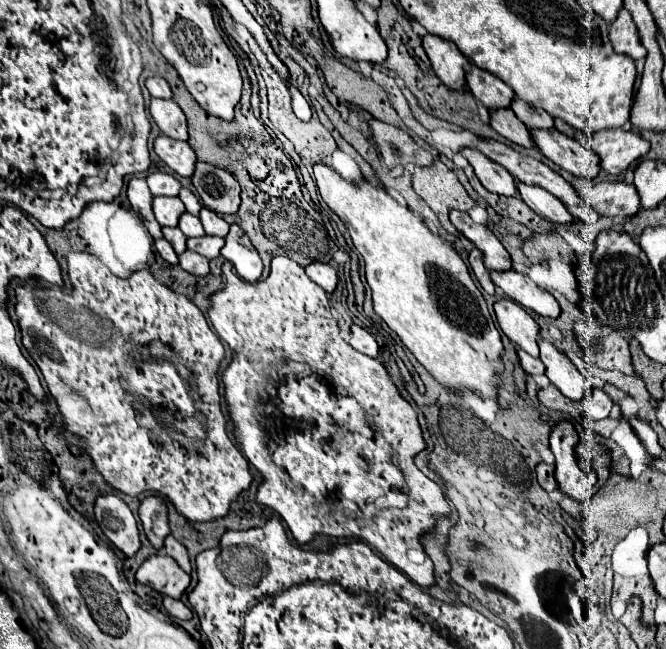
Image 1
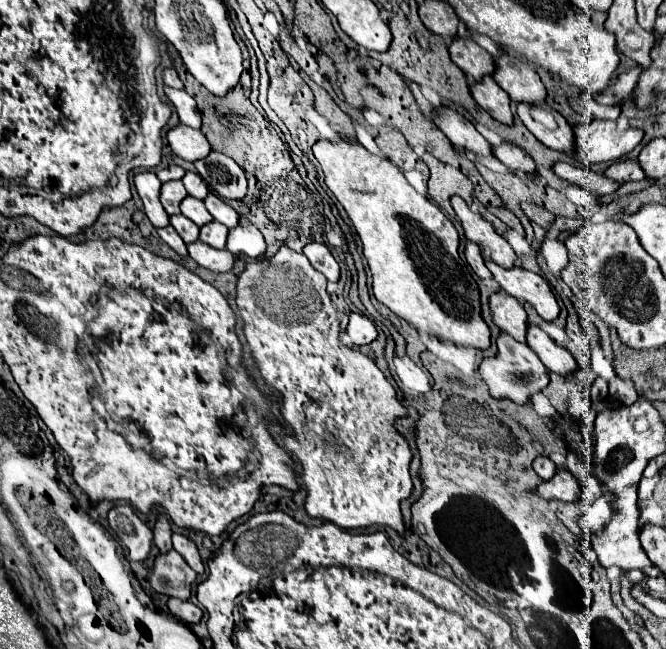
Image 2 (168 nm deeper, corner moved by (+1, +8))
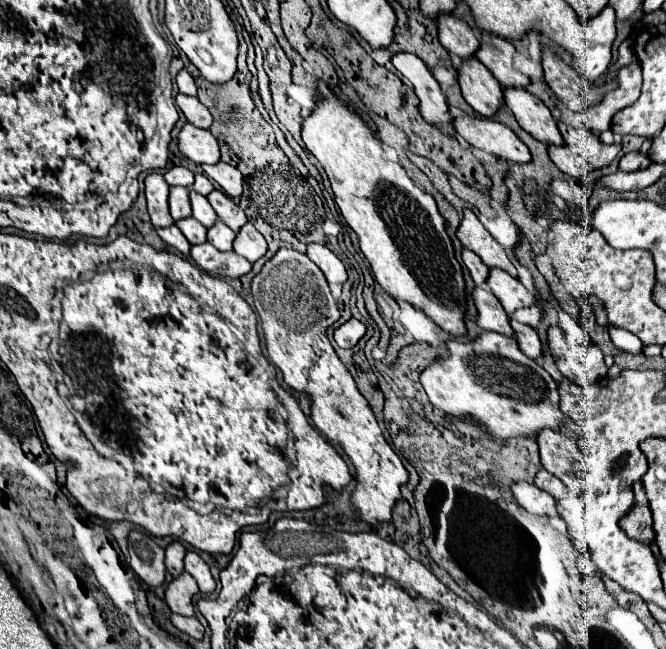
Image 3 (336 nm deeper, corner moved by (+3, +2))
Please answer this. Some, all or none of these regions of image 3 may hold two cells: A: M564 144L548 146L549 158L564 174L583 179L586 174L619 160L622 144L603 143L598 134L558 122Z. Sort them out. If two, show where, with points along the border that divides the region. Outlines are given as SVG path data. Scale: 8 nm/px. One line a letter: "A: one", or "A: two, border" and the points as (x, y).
A: one

